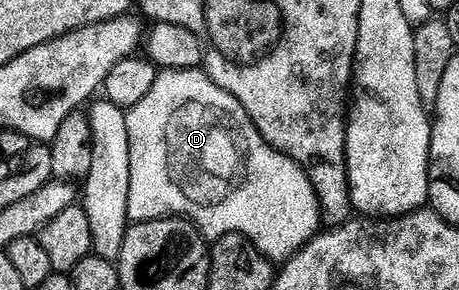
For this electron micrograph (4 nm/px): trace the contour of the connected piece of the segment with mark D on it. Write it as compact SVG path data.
M161 70L150 93L126 114L130 137L128 217L132 223L163 219L167 215L187 217L209 241L232 231L244 235L277 265L291 259L321 230L320 202L304 170L290 157L272 149L258 133L254 121L250 121L246 109L216 84L207 70Z

